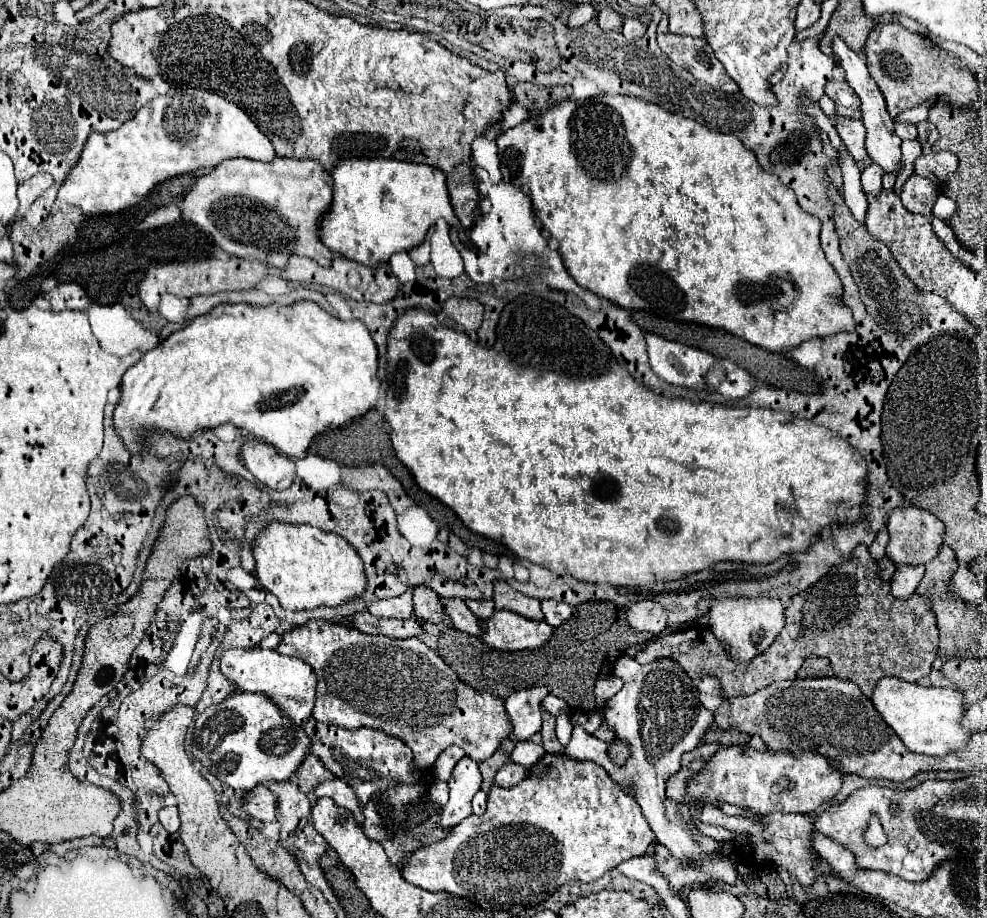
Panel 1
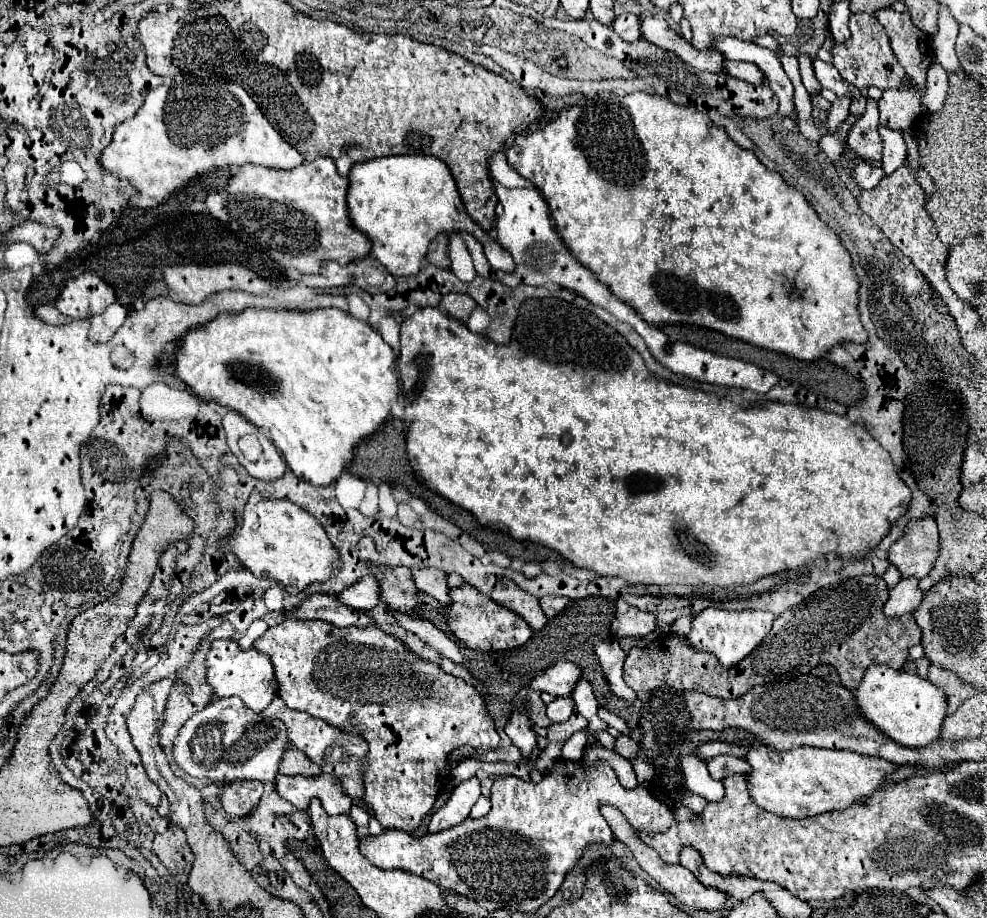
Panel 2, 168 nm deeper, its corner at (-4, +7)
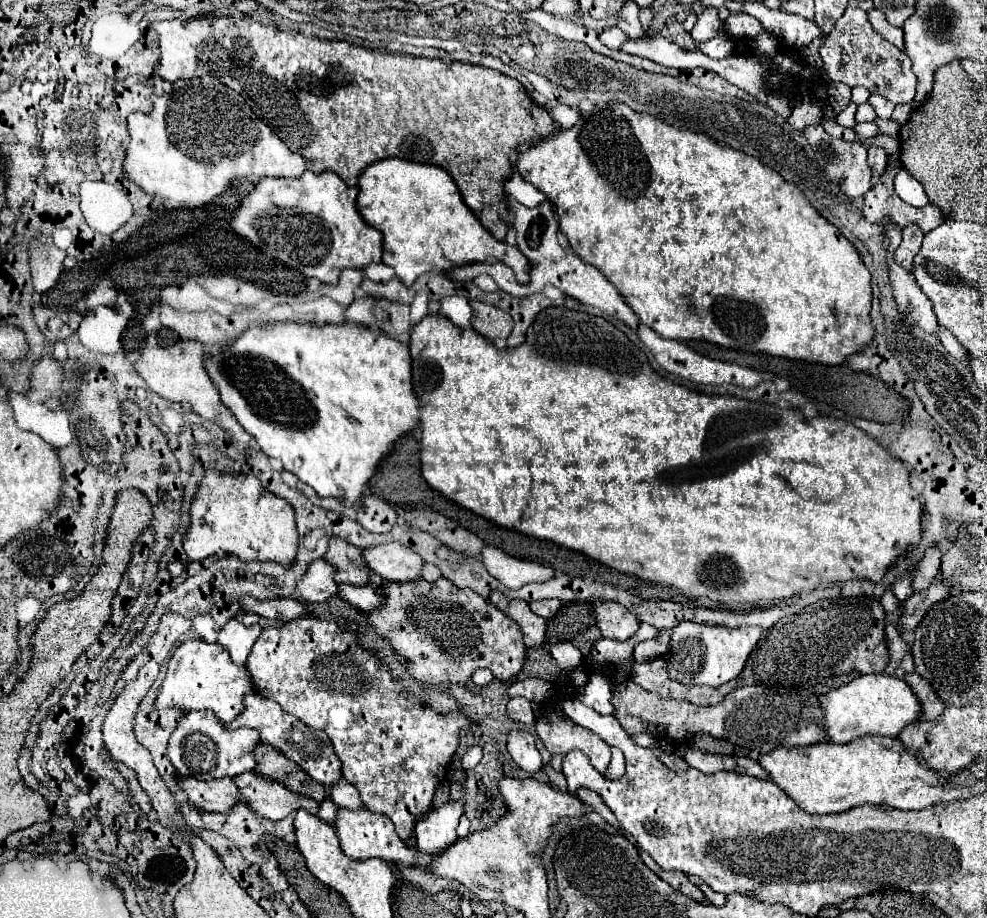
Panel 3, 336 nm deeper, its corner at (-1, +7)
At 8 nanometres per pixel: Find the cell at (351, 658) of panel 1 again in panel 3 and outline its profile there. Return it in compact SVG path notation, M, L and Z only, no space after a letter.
M301 617L281 627L263 629L247 657L247 669L259 695L277 701L289 715L329 735L343 763L343 777L359 791L363 805L371 813L387 815L397 835L403 841L409 839L415 823L431 807L433 793L445 777L445 767L459 747L461 731L469 731L471 727L469 717L459 709L443 715L427 707L419 697L405 691L401 679L393 675L391 667L373 649L359 645L355 631L325 619Z

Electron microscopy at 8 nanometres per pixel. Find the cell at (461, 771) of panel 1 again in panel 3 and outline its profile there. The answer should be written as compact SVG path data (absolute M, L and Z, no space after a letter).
M449 801L439 809L433 809L421 821L417 821L415 837L417 849L423 853L439 853L457 839L459 817L465 811L463 801Z

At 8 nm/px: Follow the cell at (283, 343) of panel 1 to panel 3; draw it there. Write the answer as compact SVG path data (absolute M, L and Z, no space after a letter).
M281 321L271 325L253 325L245 333L241 333L231 345L223 347L219 353L207 353L205 355L205 369L219 389L223 405L237 417L237 421L245 427L249 435L253 435L261 447L261 451L277 459L283 469L295 473L299 481L311 485L319 497L339 497L353 503L359 503L361 491L367 485L367 481L373 477L373 471L381 457L385 457L391 451L391 445L407 431L413 429L415 421L419 421L419 409L417 409L417 397L411 387L411 357L407 345L399 343L397 339L391 339L385 333L367 329L363 325L355 323L325 323L325 325L311 325L311 323L295 323L295 321Z

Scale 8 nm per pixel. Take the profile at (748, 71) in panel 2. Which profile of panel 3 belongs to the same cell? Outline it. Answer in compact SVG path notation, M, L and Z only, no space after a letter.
M719 33L717 37L713 37L711 41L705 41L705 43L695 43L705 55L711 55L713 59L725 59L727 55L732 54L735 50L735 43L737 39L733 39L731 35L727 33Z

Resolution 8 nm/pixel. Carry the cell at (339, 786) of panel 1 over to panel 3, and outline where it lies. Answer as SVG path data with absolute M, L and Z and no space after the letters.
M252 771L237 775L234 781L241 791L242 801L261 817L279 821L289 813L305 807L309 813L319 811L319 803L311 797L295 797L291 789L283 789L279 781L267 781L267 777L256 775Z

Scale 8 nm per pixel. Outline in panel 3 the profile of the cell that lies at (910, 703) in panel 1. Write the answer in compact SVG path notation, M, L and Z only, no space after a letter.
M885 673L861 675L847 685L823 695L821 705L825 709L825 729L833 743L851 743L863 735L899 737L903 727L923 719L921 705L915 693L911 693L911 687L905 685L905 679Z

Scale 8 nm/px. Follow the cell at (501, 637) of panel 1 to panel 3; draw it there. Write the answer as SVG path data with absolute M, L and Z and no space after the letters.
M441 577L433 583L425 579L393 583L383 595L387 603L367 613L369 623L375 625L377 633L391 643L401 659L409 661L413 677L427 681L427 687L439 685L445 689L447 683L467 683L477 667L487 667L499 681L509 681L521 671L525 643L519 623L475 591L459 589Z

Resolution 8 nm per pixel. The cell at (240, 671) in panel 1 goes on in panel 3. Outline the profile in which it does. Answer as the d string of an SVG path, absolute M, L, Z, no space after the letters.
M183 641L173 657L169 659L165 681L159 689L155 707L181 707L185 711L195 709L211 709L223 723L235 721L243 711L243 693L253 693L251 675L245 665L237 665L231 661L229 651L219 643L207 641Z

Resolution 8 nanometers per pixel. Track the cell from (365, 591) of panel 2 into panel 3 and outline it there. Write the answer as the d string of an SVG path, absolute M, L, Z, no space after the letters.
M319 559L309 565L305 577L297 583L301 599L309 603L325 603L339 595L339 583L335 581L335 569L327 561Z

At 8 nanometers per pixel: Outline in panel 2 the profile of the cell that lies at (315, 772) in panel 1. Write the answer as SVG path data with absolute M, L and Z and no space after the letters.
M286 745L278 771L282 775L304 775L304 777L318 777L322 773L318 765L314 765L302 751L292 749L292 745Z

